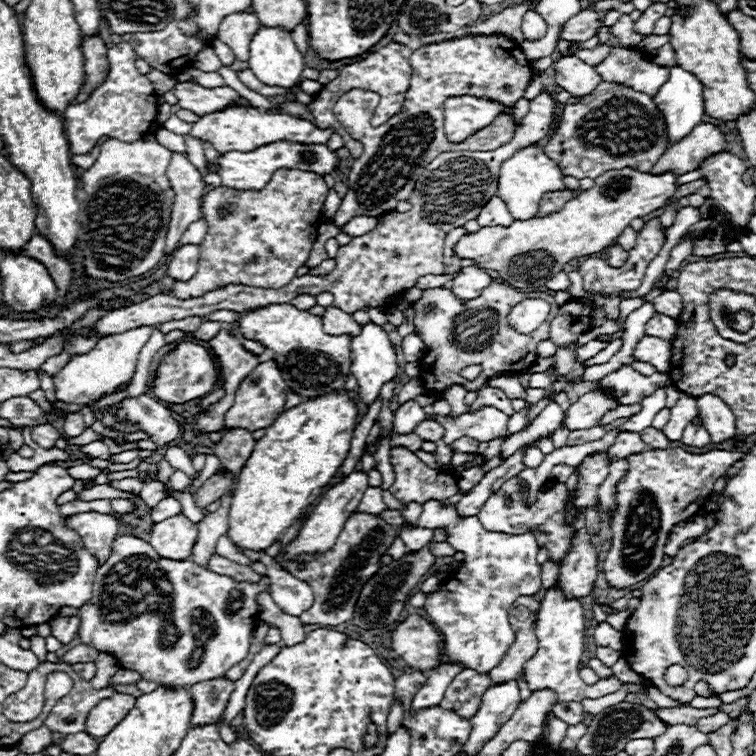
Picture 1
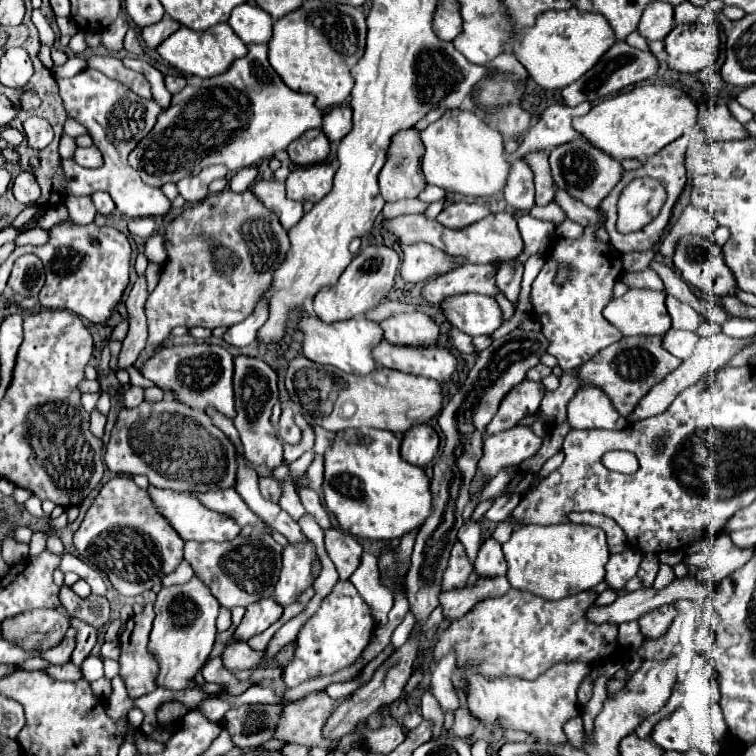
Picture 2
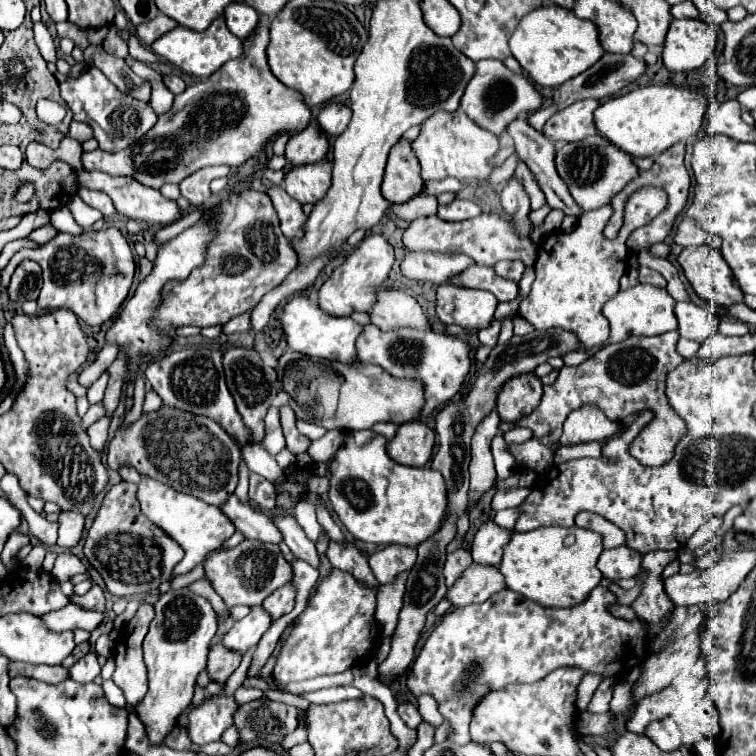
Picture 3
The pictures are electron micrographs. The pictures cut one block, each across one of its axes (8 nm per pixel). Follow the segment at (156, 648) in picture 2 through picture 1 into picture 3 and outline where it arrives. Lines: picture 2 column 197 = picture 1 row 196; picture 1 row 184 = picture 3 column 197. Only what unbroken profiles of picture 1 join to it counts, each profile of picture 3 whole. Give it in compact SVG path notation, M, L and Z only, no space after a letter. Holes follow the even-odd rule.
M188 588L168 590L154 604L156 618L144 638L144 662L148 666L148 692L136 706L152 744L158 744L174 728L180 712L192 702L198 674L206 668L210 642L218 630L212 604Z

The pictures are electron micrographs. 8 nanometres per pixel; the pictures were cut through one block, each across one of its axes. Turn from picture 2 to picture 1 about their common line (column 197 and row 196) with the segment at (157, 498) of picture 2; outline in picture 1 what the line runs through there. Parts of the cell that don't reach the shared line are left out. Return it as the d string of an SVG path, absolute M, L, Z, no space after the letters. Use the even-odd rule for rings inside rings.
M530 144L522 150L516 150L512 158L502 162L496 194L506 202L508 212L516 220L534 218L534 214L538 210L538 200L542 198L544 192L552 192L552 190L570 190L570 188L564 186L564 174L560 172L560 166L544 154L542 146Z

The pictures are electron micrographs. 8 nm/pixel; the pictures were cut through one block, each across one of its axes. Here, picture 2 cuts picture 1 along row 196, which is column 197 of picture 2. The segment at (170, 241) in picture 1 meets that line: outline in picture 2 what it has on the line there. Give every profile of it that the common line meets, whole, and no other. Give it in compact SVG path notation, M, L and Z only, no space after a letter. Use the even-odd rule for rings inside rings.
M214 164L214 166L206 166L200 174L196 176L188 176L184 180L180 180L176 186L178 186L178 192L180 196L190 202L190 204L196 204L196 202L202 202L208 194L208 184L216 178L224 178L228 174L228 168L222 166L222 164Z

